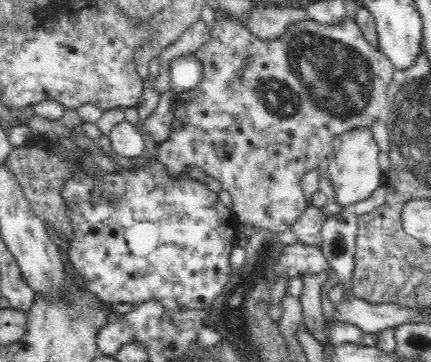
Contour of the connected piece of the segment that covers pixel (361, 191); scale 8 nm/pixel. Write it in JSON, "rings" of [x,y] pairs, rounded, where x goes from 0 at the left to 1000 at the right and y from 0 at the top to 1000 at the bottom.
{"rings":[[[854,354],[812,359],[789,370],[770,414],[759,425],[752,467],[770,511],[770,541],[761,555],[773,555],[791,575],[814,575],[826,558],[854,547],[886,503],[886,475],[877,456],[879,409],[863,381]]]}

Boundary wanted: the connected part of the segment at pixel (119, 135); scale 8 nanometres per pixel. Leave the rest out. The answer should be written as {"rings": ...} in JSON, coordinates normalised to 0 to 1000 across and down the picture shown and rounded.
{"rings":[[[297,334],[267,343],[253,365],[262,420],[288,436],[311,436],[334,420],[334,381],[313,345]]]}

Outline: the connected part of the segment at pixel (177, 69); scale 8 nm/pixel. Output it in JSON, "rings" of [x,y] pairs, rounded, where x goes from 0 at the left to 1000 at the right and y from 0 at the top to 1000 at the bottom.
{"rings":[[[452,144],[397,160],[390,171],[392,232],[408,260],[464,238],[473,221],[473,180]]]}

